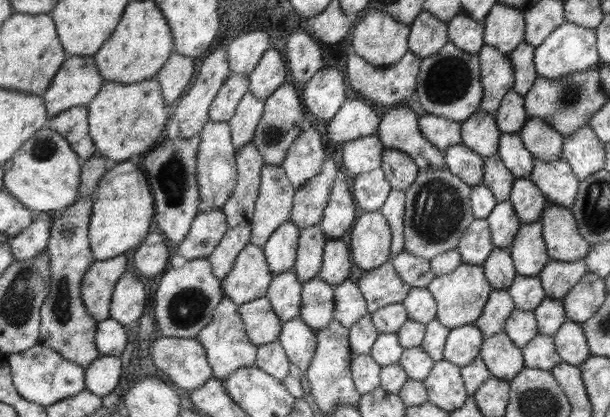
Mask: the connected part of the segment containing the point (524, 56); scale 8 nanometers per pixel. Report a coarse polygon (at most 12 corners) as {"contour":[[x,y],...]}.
{"contour":[[519,42],[507,54],[514,91],[523,97],[536,78],[535,46]]}

